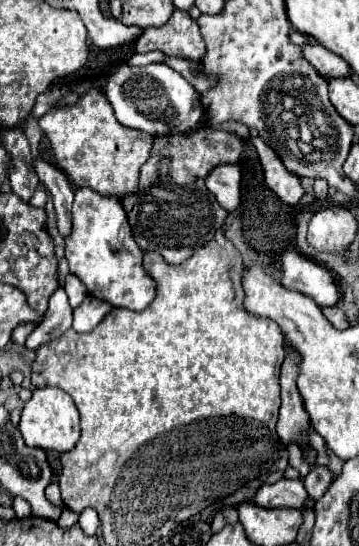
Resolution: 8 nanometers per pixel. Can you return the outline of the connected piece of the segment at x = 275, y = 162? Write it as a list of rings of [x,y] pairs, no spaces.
[[[251,137],[251,143],[255,145],[255,149],[259,153],[259,161],[261,161],[261,167],[265,173],[267,187],[275,195],[283,195],[283,203],[297,205],[305,193],[299,183],[299,177],[285,169],[279,155],[261,137]]]

